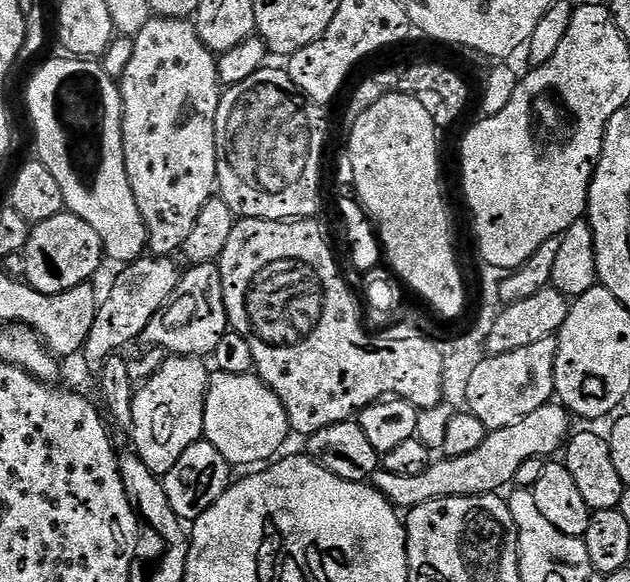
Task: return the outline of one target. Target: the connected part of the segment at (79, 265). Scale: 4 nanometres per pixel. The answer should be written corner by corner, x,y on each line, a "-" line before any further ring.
69,213
33,224
26,249
21,254
26,266
25,282
40,293
49,295
59,295
76,285
91,282
104,264
102,242
96,229
92,229
88,221
80,221
80,217

